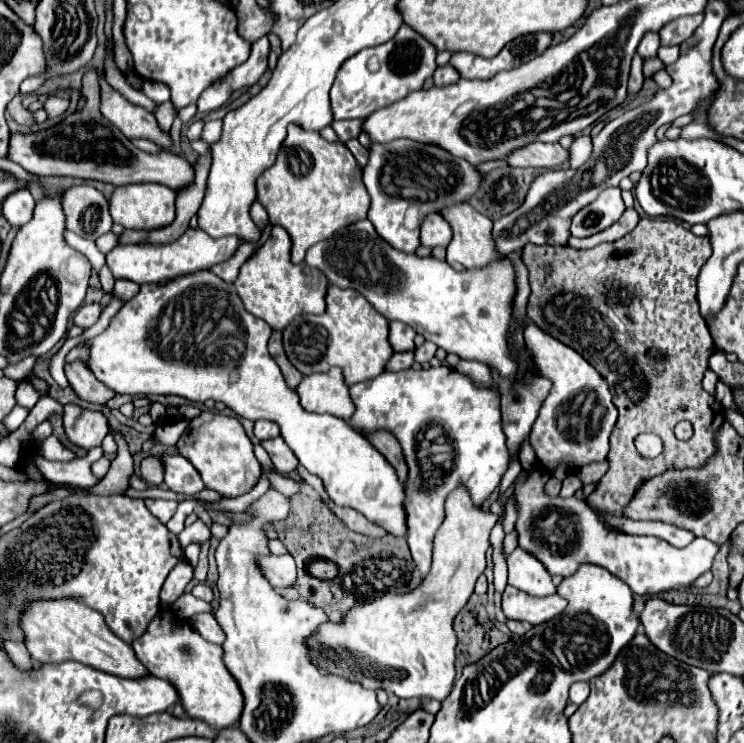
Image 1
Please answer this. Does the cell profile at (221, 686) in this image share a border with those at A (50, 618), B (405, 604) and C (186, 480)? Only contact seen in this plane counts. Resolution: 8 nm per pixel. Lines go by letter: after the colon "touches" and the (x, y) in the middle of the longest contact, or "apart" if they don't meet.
A: touches (139, 659)
B: apart
C: apart

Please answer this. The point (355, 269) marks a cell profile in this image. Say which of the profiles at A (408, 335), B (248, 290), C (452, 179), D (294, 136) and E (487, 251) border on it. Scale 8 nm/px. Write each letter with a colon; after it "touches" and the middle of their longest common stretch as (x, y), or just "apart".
A: touches (405, 323)
B: touches (319, 271)
C: touches (387, 241)
D: touches (332, 235)
E: touches (471, 269)

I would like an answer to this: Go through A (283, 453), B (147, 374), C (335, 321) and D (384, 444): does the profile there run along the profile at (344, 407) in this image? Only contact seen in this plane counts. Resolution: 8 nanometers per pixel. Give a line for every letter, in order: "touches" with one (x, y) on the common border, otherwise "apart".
A: apart
B: touches (318, 412)
C: touches (327, 371)
D: apart

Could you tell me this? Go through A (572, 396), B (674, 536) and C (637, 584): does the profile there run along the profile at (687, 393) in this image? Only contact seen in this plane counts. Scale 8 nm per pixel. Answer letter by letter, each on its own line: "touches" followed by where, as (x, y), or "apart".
A: touches (593, 367)
B: touches (611, 524)
C: touches (598, 519)

